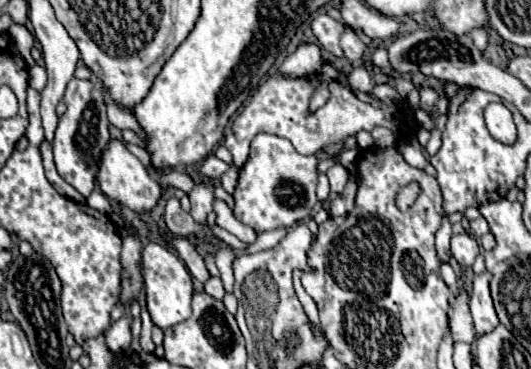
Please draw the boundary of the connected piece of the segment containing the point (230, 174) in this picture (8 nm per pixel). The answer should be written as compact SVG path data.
M231 165L223 175L221 175L221 185L223 185L223 189L227 191L227 193L233 193L233 189L235 189L235 185L237 185L237 173L239 173L239 169L235 167L235 165Z

